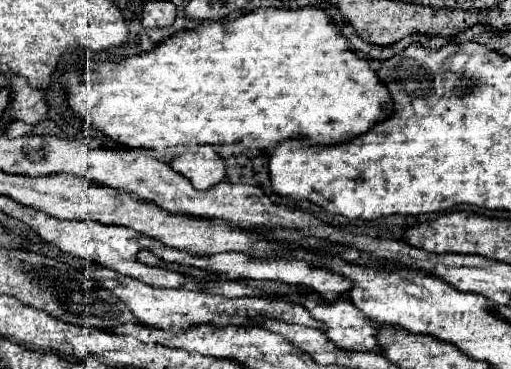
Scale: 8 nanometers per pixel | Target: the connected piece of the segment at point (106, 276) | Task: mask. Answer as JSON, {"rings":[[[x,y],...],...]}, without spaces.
{"rings":[[[90,265],[86,269],[86,275],[90,275],[98,287],[110,291],[116,299],[120,299],[134,313],[134,317],[140,323],[154,325],[154,327],[160,327],[166,331],[184,331],[196,323],[212,323],[216,327],[248,325],[246,317],[252,317],[252,315],[276,317],[282,321],[290,321],[290,323],[306,325],[306,327],[316,327],[316,329],[324,327],[322,323],[312,319],[302,305],[282,301],[282,299],[264,299],[264,297],[228,299],[224,295],[212,295],[208,291],[198,291],[198,289],[192,291],[192,289],[184,289],[184,287],[174,287],[174,289],[170,289],[170,287],[148,287],[148,283],[140,283],[138,279],[128,279],[126,275],[120,275],[112,269],[106,269],[100,265]]]}

